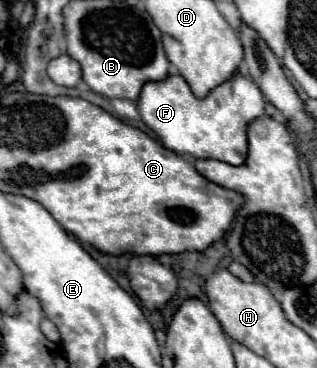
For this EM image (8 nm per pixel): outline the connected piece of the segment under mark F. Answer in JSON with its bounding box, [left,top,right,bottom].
[137,71,265,165]

